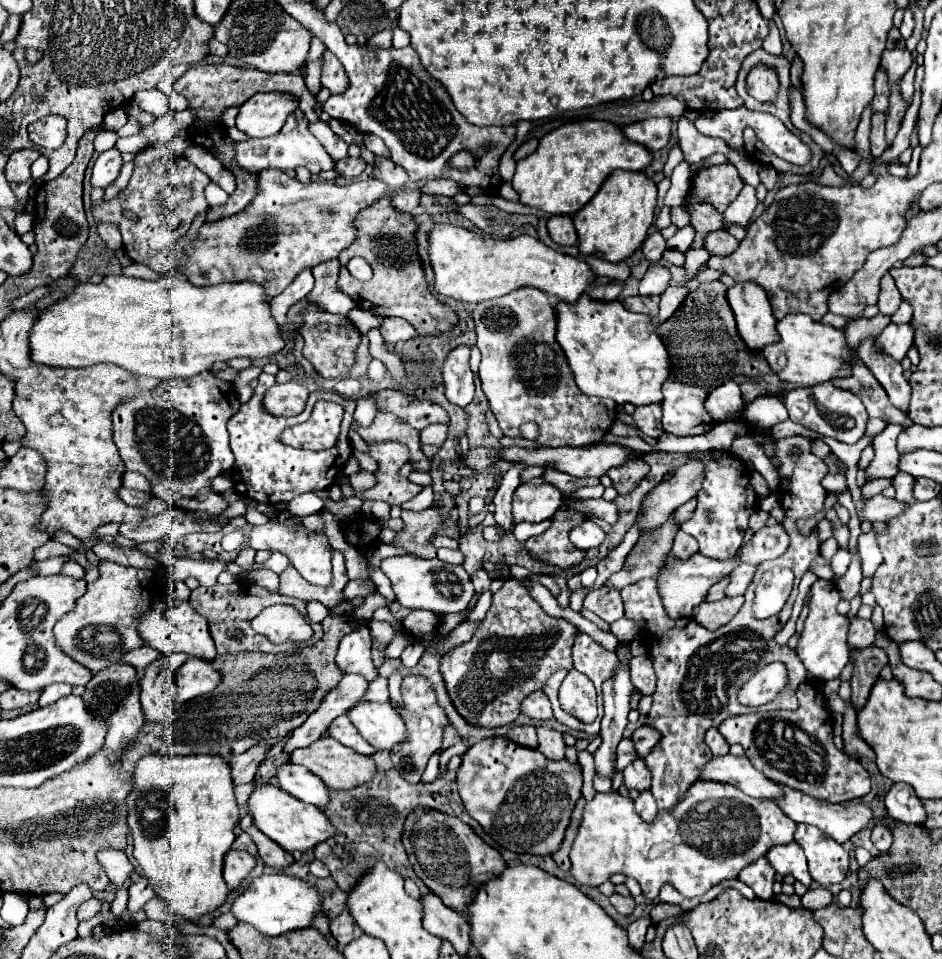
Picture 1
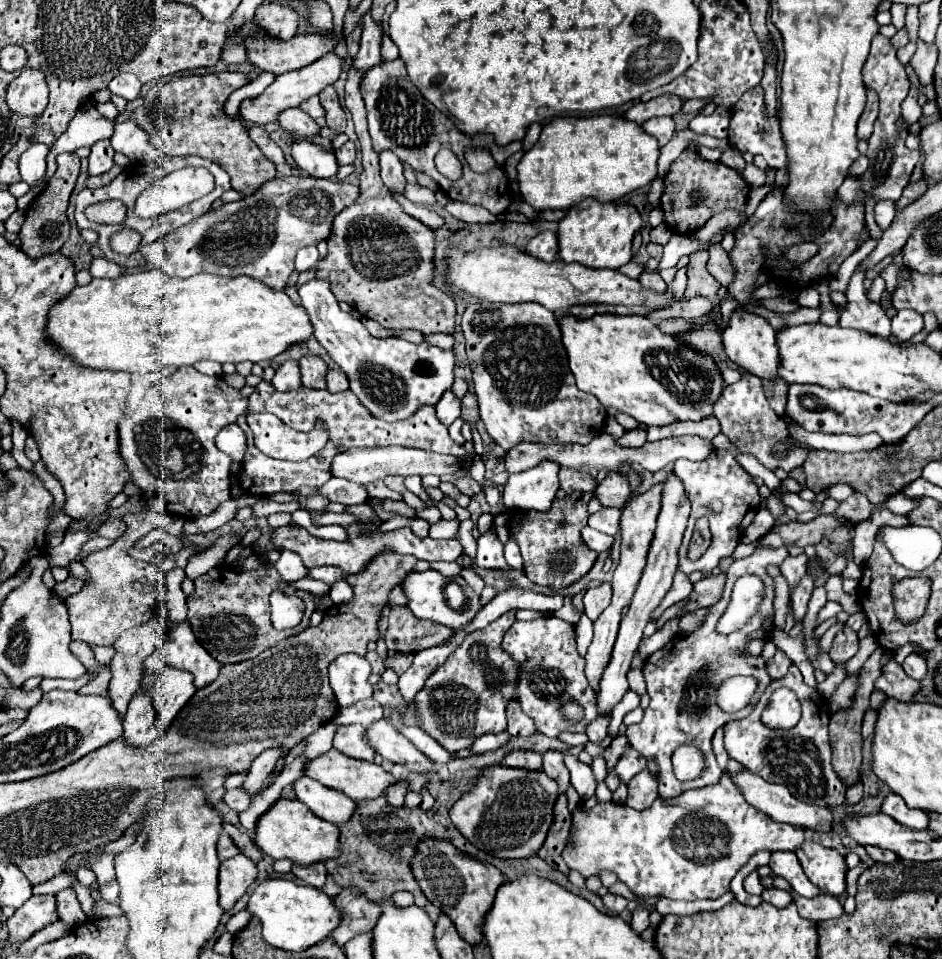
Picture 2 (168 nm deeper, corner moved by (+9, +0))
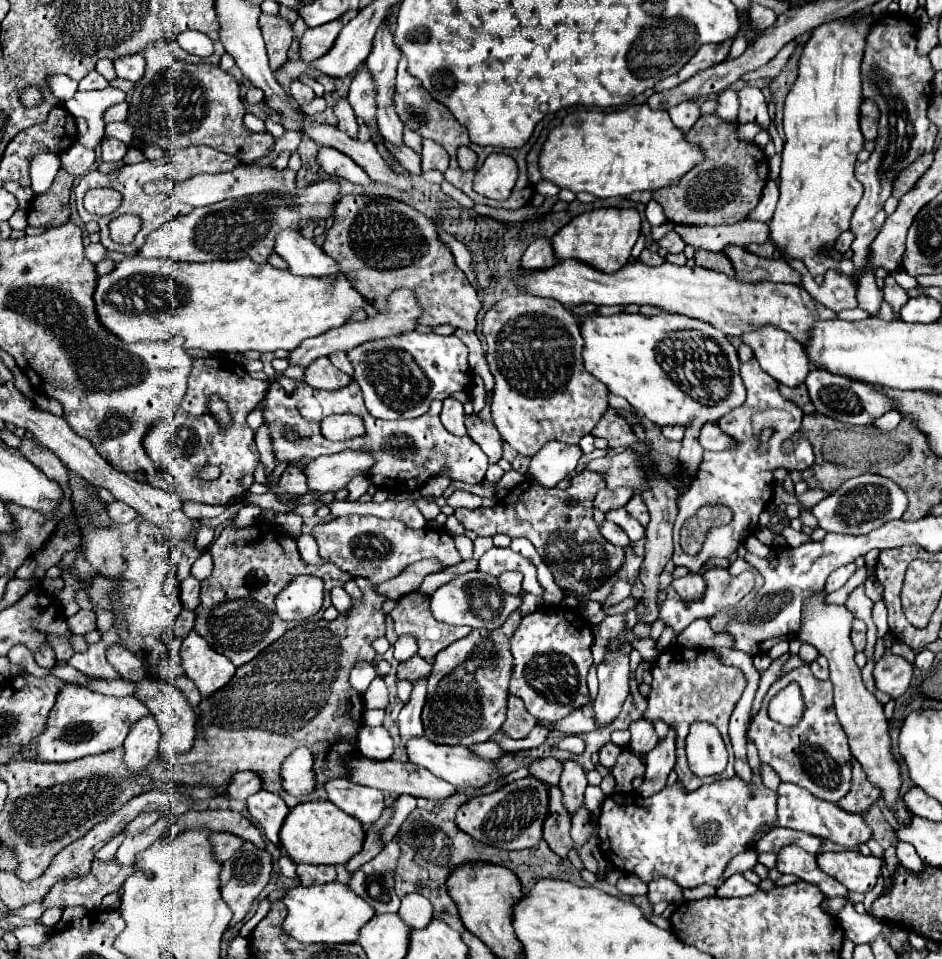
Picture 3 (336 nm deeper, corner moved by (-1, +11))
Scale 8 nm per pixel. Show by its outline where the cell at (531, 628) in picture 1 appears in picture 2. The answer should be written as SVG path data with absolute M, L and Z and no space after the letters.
M506 612L484 630L470 632L446 662L418 692L416 718L420 728L448 752L470 748L478 736L506 730L506 704L514 698L518 664L500 648L502 636L514 624L516 612Z

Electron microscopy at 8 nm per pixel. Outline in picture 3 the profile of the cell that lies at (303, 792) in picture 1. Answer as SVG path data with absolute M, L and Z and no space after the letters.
M330 779L324 783L328 801L340 807L344 813L356 817L364 827L372 825L384 809L384 793L370 789L348 779Z

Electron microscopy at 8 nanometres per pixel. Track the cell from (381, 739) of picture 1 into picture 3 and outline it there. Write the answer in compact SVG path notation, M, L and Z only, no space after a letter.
M412 737L412 741L408 741L408 745L406 745L406 753L408 753L408 759L412 763L416 763L420 767L426 767L430 773L434 773L436 777L442 777L444 781L456 785L458 789L468 789L468 787L478 787L480 789L486 783L490 783L490 781L494 781L494 779L500 777L500 773L492 765L492 761L476 757L466 747L436 745L432 741L428 741L426 737Z

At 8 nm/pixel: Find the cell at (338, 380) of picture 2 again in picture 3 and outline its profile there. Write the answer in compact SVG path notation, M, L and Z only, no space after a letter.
M332 353L332 355L330 355L330 361L332 361L332 365L334 365L334 367L338 367L340 371L344 371L346 375L350 375L350 377L352 377L354 369L352 369L352 365L350 365L350 361L348 361L346 353Z

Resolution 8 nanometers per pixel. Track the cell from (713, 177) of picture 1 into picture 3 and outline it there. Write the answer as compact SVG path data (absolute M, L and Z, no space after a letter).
M704 115L686 131L686 141L704 153L704 161L690 169L676 185L656 189L654 201L664 207L668 221L678 225L732 225L746 217L760 201L762 189L768 181L768 159L754 145L738 141L734 129L738 123L726 123L716 115Z

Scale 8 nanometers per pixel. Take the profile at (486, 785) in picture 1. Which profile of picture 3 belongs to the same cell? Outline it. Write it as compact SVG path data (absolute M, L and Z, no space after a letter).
M526 775L524 779L516 779L496 789L494 793L472 797L458 809L456 825L474 839L498 849L530 849L542 839L542 825L548 815L550 801L548 789L550 787L544 785L544 781Z

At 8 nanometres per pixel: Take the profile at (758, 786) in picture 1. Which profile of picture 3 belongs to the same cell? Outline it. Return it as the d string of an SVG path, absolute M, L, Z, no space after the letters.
M784 781L778 785L778 827L790 827L790 829L816 835L820 839L830 839L838 845L844 845L846 849L858 847L860 843L866 843L870 839L870 829L864 823L862 815L848 813L840 809L838 803L818 799L812 793L808 793L804 787L784 783Z

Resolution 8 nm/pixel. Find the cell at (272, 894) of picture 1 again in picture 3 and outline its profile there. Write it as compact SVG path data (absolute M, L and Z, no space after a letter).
M338 881L312 887L290 887L286 889L282 901L288 909L282 929L286 935L300 943L356 943L360 927L374 917L374 909L362 901L362 897L352 893L348 885Z

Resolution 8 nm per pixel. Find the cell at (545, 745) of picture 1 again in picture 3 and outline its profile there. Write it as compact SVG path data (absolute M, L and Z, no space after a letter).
M566 759L562 777L560 777L560 789L564 793L564 805L570 813L574 813L584 803L586 785L588 785L588 781L586 781L582 765L574 759Z

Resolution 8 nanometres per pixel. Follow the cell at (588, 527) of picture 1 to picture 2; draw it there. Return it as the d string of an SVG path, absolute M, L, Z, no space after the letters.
M590 526L582 528L582 538L584 538L586 544L588 544L592 550L596 550L596 552L606 552L606 550L610 550L612 544L614 544L614 536L596 532L596 530L592 530Z

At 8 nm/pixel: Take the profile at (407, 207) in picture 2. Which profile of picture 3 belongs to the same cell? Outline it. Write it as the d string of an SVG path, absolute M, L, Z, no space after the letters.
M362 63L358 67L358 71L354 73L352 85L350 85L350 93L348 93L348 101L354 107L356 115L376 133L380 133L376 129L376 85L372 85L372 73L368 73L366 63Z

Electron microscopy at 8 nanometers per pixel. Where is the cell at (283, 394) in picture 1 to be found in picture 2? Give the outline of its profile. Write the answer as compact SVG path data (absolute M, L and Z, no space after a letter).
M286 360L284 364L280 364L270 382L280 392L300 388L300 364L298 364L298 360Z

